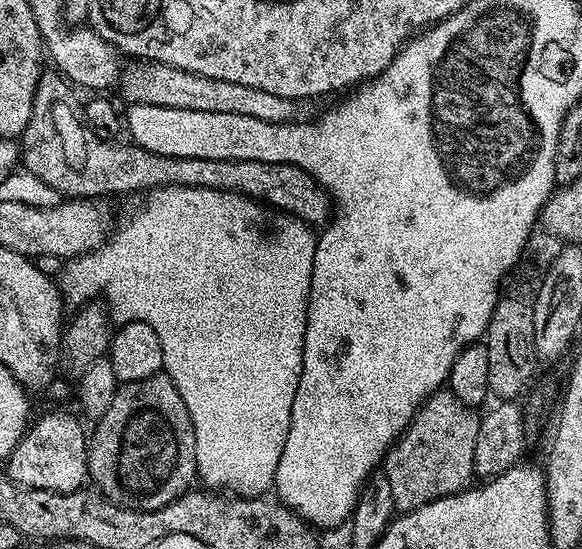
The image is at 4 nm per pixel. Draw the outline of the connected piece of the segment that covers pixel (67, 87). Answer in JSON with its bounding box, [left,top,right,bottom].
[20,70,332,227]

